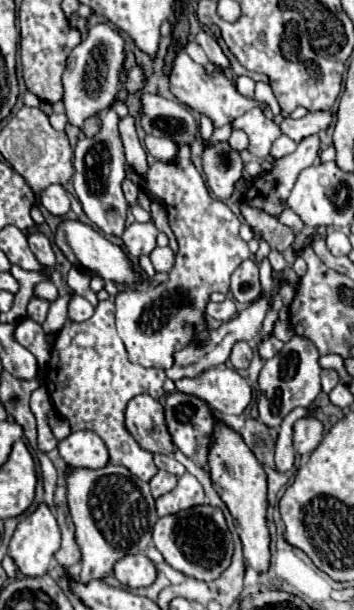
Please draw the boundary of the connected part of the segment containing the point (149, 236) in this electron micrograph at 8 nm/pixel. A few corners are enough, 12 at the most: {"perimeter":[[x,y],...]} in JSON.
{"perimeter":[[133,222],[123,232],[131,256],[151,254],[159,230]]}

